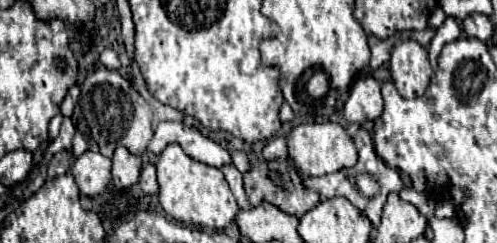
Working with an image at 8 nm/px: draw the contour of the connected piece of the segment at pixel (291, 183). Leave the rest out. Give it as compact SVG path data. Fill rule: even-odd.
M252 160L252 170L244 174L244 188L246 188L250 204L254 202L254 198L262 198L262 200L274 204L276 208L280 208L282 212L298 216L298 218L302 218L308 210L312 210L320 202L320 194L306 190L302 186L300 174L296 172L296 168L290 166L288 160L270 160L270 162Z

